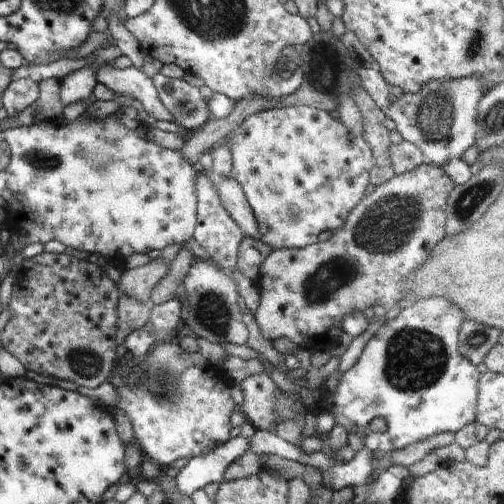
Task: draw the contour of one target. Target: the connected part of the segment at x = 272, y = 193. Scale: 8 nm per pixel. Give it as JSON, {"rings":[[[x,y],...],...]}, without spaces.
{"rings":[[[289,105],[277,108],[270,108],[258,114],[248,116],[247,120],[242,120],[239,128],[234,128],[234,131],[227,137],[226,146],[232,152],[232,172],[231,176],[240,184],[242,192],[250,208],[254,212],[254,217],[258,222],[258,238],[257,242],[266,244],[271,249],[292,248],[300,249],[307,245],[312,245],[318,241],[318,236],[324,231],[337,231],[338,228],[346,223],[350,212],[363,200],[367,186],[369,185],[370,170],[374,167],[374,158],[370,146],[366,144],[363,138],[351,137],[344,124],[338,119],[333,118],[332,113],[328,113],[324,109],[316,109],[305,105]]]}

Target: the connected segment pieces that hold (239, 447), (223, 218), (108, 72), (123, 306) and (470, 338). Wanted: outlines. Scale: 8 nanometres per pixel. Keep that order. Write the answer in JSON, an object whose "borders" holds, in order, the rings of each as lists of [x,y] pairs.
{"borders":[[[[250,436],[232,438],[213,451],[190,460],[176,477],[178,492],[191,495],[208,484],[221,483],[228,466],[250,451],[251,439]]],[[[198,171],[194,178],[194,194],[197,200],[197,220],[194,228],[193,238],[196,242],[210,254],[210,258],[216,262],[216,265],[225,269],[234,270],[237,266],[237,256],[240,252],[240,242],[244,234],[236,225],[236,222],[230,218],[226,212],[220,196],[218,196],[217,177],[213,177],[208,171]]],[[[110,63],[101,65],[96,70],[96,81],[108,86],[118,94],[132,94],[132,98],[140,101],[141,109],[145,110],[147,119],[174,123],[174,116],[166,110],[159,100],[152,79],[143,71],[135,69],[122,70]]],[[[121,293],[119,296],[116,316],[118,316],[118,344],[122,345],[132,332],[148,326],[150,305],[128,298],[126,294]]],[[[466,320],[460,328],[458,350],[470,364],[477,367],[484,361],[486,354],[498,344],[500,335],[498,328]]]]}

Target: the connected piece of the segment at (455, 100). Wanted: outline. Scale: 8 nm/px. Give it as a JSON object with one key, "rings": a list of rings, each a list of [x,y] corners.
{"rings":[[[468,76],[462,80],[430,80],[420,92],[414,94],[406,92],[400,98],[394,99],[383,114],[387,119],[394,121],[395,130],[402,135],[404,141],[420,148],[422,156],[430,166],[443,168],[450,158],[460,158],[474,144],[476,114],[478,114],[478,102],[482,96],[485,96],[482,82],[476,80],[474,76]]]}

